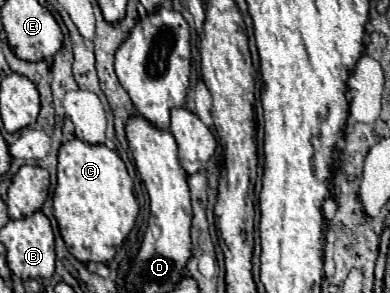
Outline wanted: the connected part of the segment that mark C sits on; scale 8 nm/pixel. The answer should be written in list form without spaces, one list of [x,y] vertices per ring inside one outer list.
[[[80,138],[64,142],[58,150],[58,186],[54,190],[54,216],[60,226],[60,234],[80,262],[102,262],[106,264],[116,254],[114,244],[124,244],[128,232],[134,228],[138,216],[138,202],[134,198],[134,182],[126,172],[122,158],[104,144],[88,144]]]

